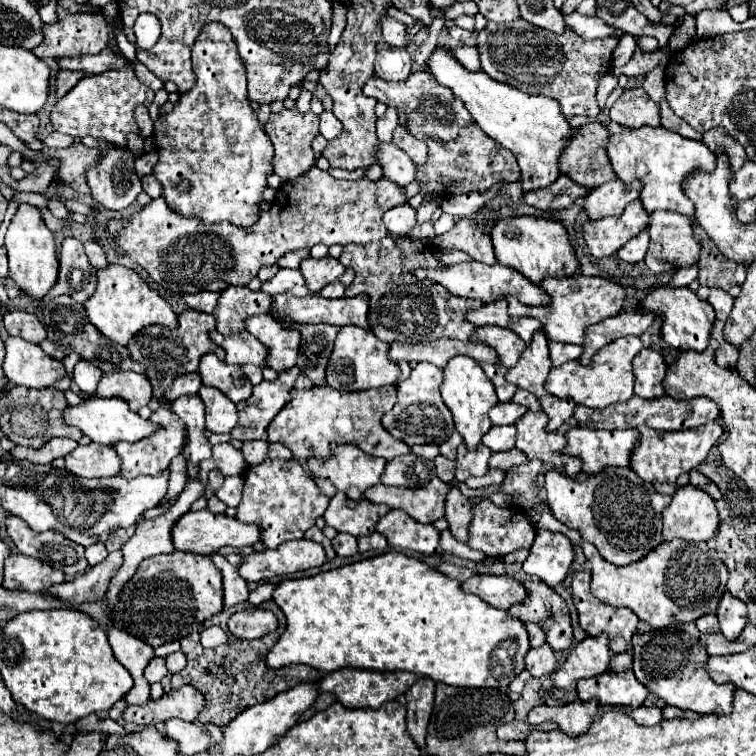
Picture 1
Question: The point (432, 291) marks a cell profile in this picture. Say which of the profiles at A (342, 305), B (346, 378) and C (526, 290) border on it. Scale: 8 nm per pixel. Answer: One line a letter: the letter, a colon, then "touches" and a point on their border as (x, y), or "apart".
A: touches (368, 304)
B: touches (378, 337)
C: touches (440, 283)

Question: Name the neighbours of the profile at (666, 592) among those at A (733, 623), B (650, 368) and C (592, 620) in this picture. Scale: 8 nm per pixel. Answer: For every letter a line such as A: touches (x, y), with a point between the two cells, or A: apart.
A: touches (718, 601)
B: apart
C: touches (609, 603)

